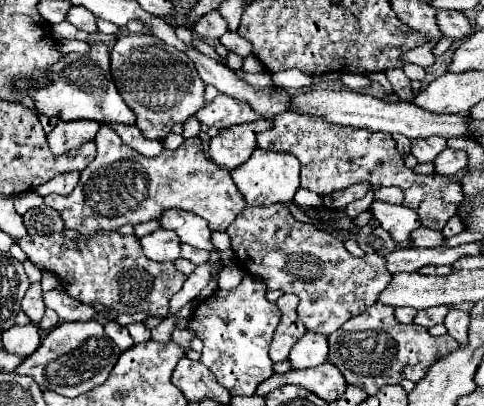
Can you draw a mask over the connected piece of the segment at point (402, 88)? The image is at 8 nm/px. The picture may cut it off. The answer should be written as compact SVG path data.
M390 68L390 70L384 70L388 82L392 84L392 90L394 94L398 94L400 100L410 100L412 98L412 90L410 90L410 80L408 76L400 70L400 68Z

